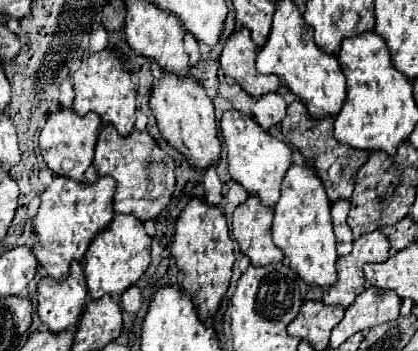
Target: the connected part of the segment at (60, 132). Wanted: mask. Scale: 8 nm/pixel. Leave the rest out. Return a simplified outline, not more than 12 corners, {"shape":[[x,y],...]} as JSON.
{"shape":[[51,112],[41,156],[59,176],[85,182],[101,118]]}

